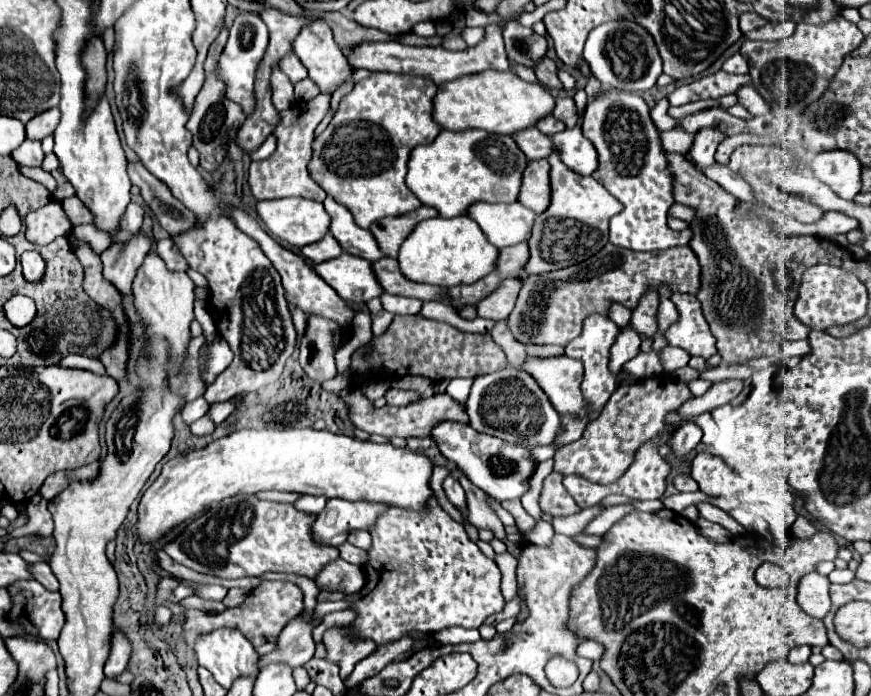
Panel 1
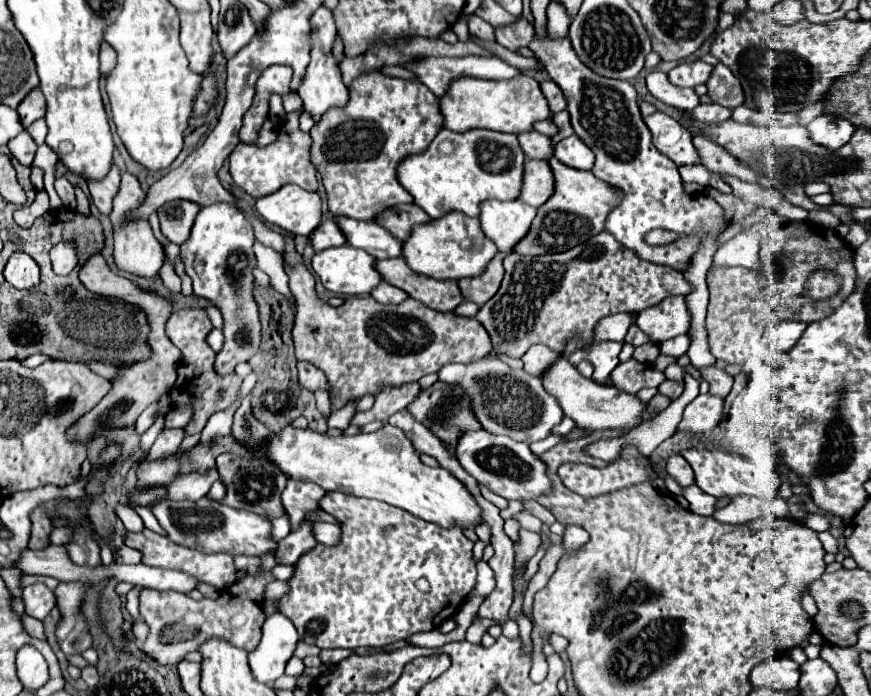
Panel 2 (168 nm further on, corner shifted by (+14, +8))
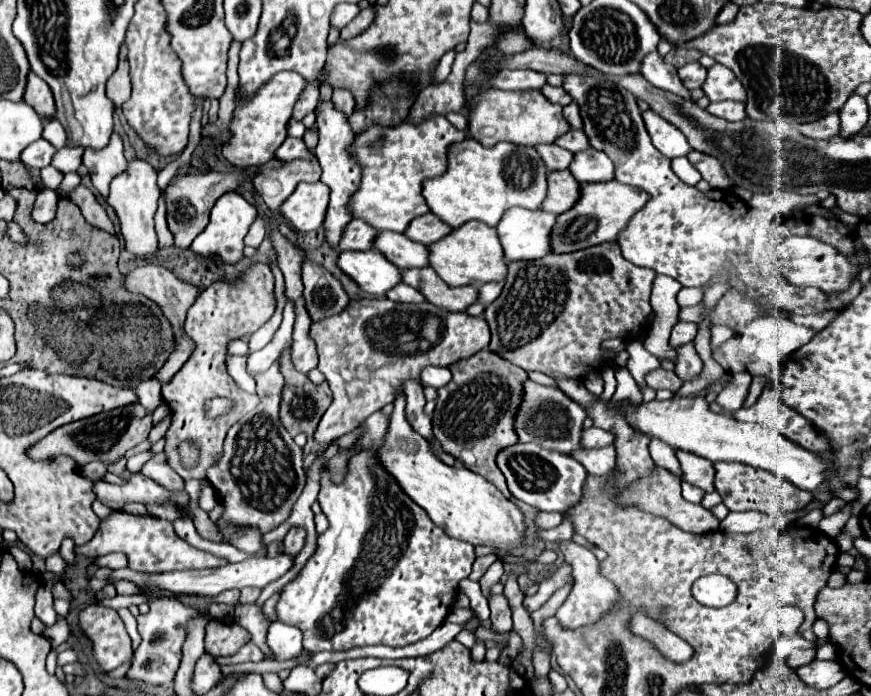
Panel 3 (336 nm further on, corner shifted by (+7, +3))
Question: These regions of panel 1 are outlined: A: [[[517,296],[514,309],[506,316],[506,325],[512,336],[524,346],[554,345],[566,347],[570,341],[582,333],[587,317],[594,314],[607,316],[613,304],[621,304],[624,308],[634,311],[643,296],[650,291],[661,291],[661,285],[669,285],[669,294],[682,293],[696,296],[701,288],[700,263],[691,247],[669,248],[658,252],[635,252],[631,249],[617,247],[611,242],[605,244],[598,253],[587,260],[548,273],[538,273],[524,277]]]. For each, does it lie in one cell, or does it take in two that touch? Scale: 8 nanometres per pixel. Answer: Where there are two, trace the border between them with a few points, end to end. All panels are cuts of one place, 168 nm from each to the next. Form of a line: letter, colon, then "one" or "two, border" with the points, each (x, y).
A: one

